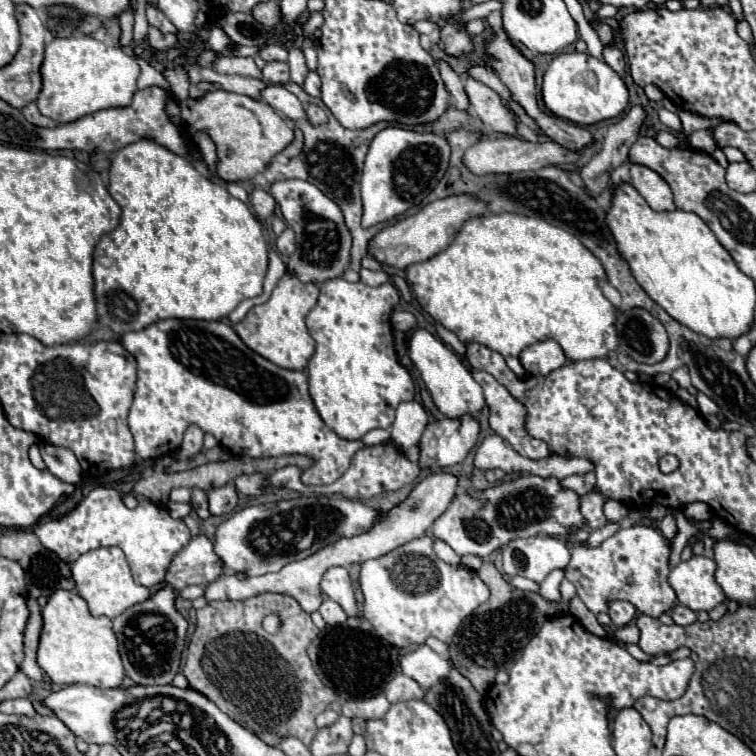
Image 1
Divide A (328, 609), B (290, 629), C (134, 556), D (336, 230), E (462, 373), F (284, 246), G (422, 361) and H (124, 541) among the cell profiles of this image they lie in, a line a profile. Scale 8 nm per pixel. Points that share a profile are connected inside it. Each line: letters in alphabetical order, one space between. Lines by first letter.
A
B
C H
D
E G
F

